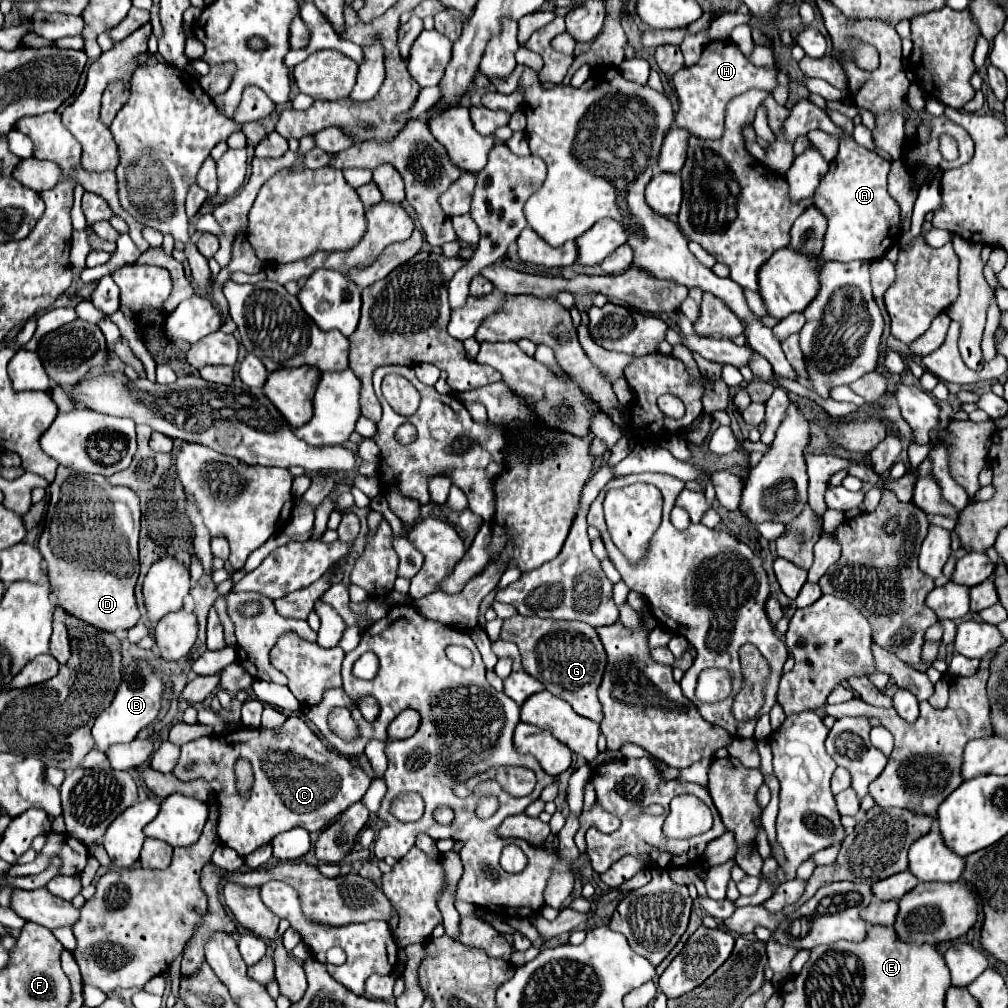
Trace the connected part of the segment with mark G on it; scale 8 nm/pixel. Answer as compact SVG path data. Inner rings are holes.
M513 615L503 621L501 639L517 643L523 657L523 669L539 679L553 695L565 699L577 715L597 723L603 719L601 703L597 701L597 689L605 671L607 657L591 625Z

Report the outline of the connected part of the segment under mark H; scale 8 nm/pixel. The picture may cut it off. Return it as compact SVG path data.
M717 39L703 49L703 55L695 67L677 71L673 75L673 83L679 95L675 125L701 139L719 139L725 129L723 121L727 103L735 95L741 95L753 87L767 89L771 93L777 85L777 69L759 69L743 57L743 53L731 39Z

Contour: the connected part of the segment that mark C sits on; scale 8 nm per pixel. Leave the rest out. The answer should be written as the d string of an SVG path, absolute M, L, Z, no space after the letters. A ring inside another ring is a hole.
M297 715L287 717L279 729L241 727L185 743L173 775L179 781L209 781L219 803L217 835L223 845L235 849L241 857L247 857L257 847L267 845L275 835L295 827L303 827L309 833L323 831L347 807L361 801L373 781L365 769L353 767L345 755L325 747ZM239 757L249 759L253 765L255 783L251 797L241 797L235 789L233 767ZM189 763L195 765L187 771L185 767Z

